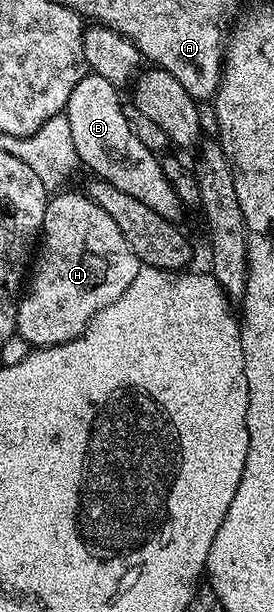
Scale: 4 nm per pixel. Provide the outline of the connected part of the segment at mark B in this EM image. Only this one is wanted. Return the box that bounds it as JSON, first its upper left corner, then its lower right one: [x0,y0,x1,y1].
[64,73,184,222]

